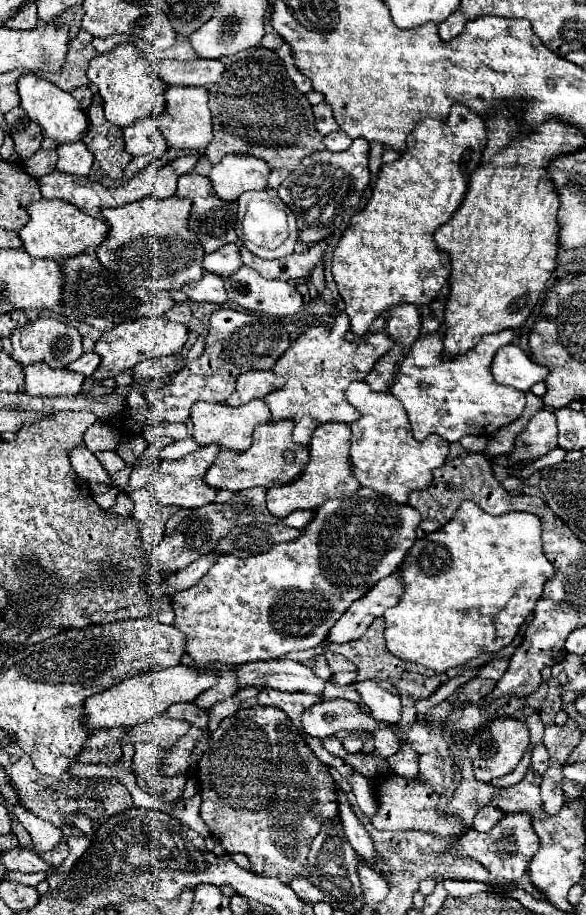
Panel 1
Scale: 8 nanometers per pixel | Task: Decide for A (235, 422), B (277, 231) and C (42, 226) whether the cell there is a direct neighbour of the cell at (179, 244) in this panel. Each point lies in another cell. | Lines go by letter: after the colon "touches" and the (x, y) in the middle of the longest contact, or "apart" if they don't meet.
A: apart
B: apart
C: touches (106, 235)

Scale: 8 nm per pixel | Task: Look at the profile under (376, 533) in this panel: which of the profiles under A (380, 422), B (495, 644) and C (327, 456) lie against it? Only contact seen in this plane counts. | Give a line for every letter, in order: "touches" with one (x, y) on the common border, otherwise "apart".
A: touches (384, 494)
B: touches (406, 554)
C: touches (338, 498)

